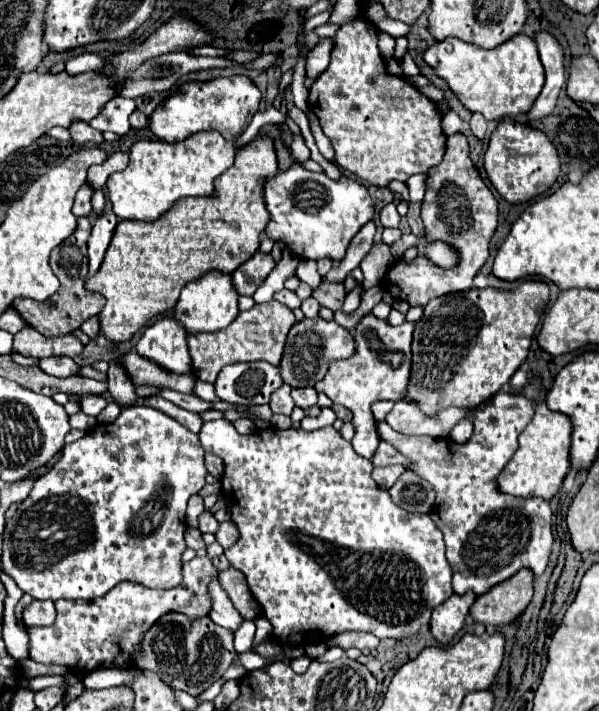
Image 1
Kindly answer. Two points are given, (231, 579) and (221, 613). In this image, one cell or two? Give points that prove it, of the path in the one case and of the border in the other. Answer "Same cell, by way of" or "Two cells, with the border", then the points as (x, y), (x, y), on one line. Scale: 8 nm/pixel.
Two cells, with the border (218, 580), (221, 587), (227, 592), (229, 599), (233, 602), (235, 609), (239, 611), (244, 620)

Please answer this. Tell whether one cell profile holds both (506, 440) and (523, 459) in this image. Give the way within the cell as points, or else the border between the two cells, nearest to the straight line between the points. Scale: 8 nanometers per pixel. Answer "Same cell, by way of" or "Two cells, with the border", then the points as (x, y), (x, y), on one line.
Two cells, with the border (534, 412), (534, 417), (519, 435), (517, 452), (514, 452), (511, 460), (497, 475), (496, 486), (500, 491)

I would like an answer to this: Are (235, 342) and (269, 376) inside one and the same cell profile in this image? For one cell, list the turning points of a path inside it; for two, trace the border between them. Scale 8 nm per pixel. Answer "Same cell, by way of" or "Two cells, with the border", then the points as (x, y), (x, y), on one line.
Two cells, with the border (213, 384), (216, 381), (219, 371), (223, 370), (223, 367), (231, 366), (235, 363), (264, 361), (267, 363), (271, 363), (272, 366), (278, 366)

